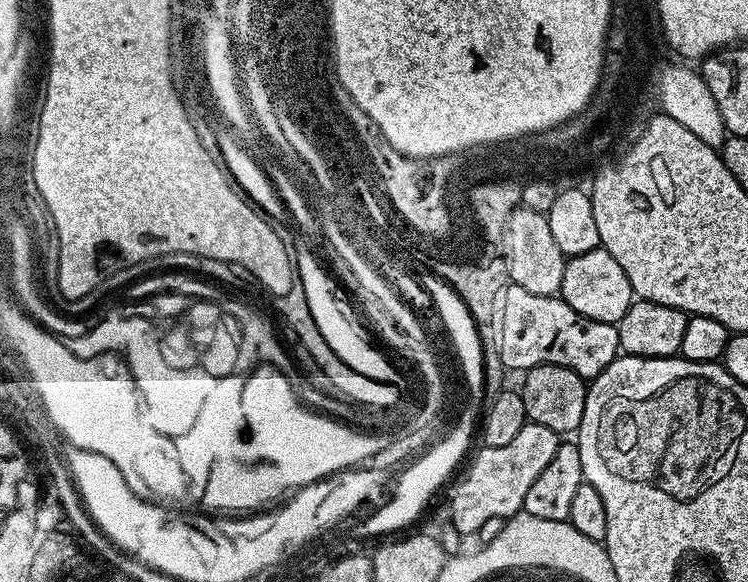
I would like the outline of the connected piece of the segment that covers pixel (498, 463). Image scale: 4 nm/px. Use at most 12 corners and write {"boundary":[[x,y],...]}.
{"boundary":[[526,422],[481,447],[453,486],[464,538],[521,511],[561,437]]}

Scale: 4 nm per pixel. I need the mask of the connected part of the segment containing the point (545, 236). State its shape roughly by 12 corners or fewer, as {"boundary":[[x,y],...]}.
{"boundary":[[519,206],[503,232],[509,281],[557,295],[566,258],[547,215]]}

